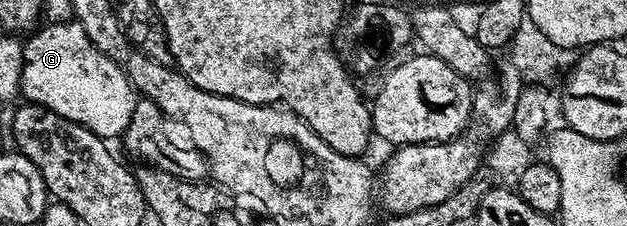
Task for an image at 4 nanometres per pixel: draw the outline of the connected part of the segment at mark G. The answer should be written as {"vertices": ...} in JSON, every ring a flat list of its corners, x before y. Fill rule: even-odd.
{"vertices":[[74,20,51,24,38,30,36,29,31,34,34,35,23,44,22,74,19,82,22,97,28,103,42,105,60,117,67,118,68,121,81,124,101,139,118,139,124,135,139,99,125,72,119,67,112,66,108,57,99,51,84,33,83,26,79,26]]}

